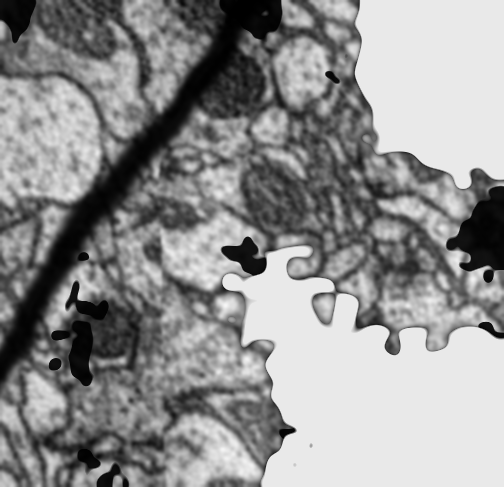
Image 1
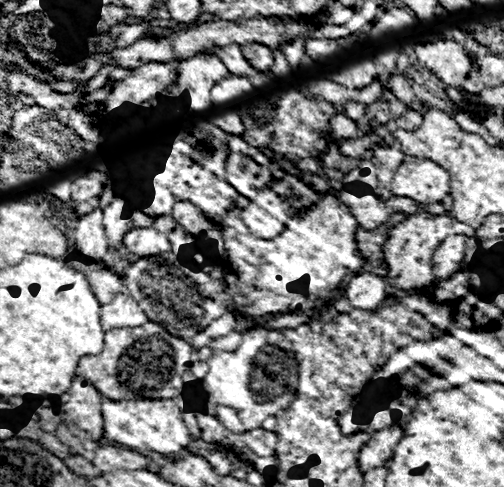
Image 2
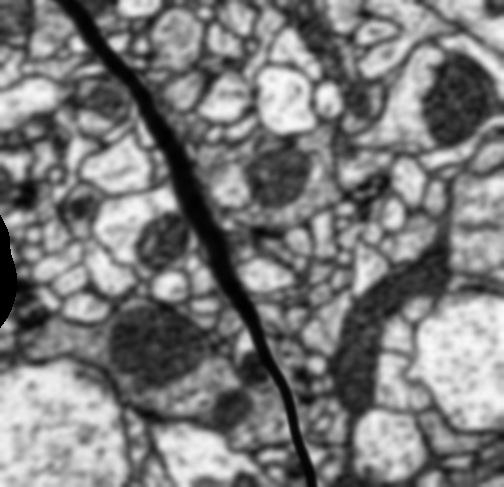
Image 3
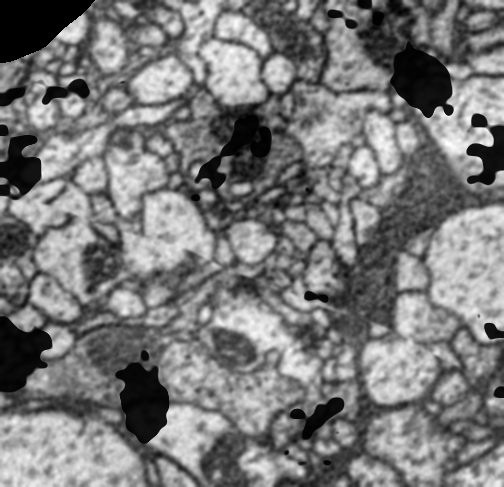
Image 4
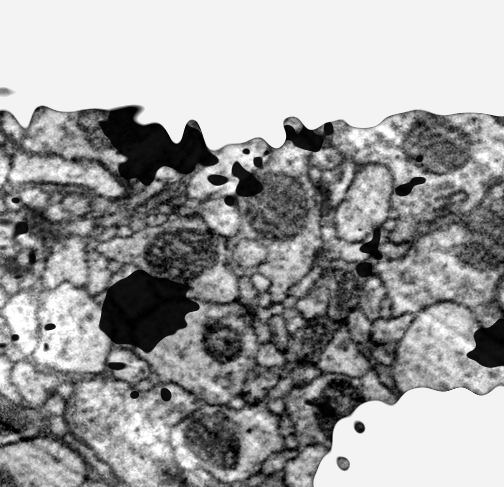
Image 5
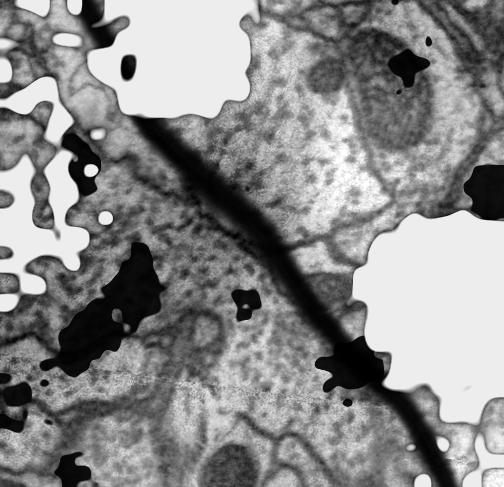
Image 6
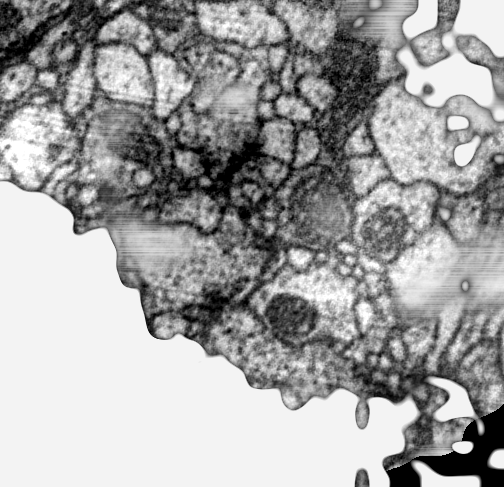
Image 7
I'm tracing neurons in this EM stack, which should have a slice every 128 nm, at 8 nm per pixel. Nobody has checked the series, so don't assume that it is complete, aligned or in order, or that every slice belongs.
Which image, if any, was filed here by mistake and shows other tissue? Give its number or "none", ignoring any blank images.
6

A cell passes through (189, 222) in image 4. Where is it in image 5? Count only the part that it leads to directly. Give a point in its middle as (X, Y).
(207, 349)

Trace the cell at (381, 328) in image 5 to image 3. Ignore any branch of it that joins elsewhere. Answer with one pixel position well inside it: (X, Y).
(407, 179)

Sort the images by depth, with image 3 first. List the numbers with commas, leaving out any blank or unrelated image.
3, 4, 7, 2, 1, 5

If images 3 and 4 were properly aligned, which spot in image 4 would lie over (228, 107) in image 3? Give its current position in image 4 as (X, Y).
(182, 88)

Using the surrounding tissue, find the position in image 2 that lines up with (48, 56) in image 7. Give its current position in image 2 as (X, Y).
(281, 44)

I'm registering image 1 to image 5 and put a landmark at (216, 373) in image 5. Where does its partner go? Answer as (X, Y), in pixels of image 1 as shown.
(146, 285)

